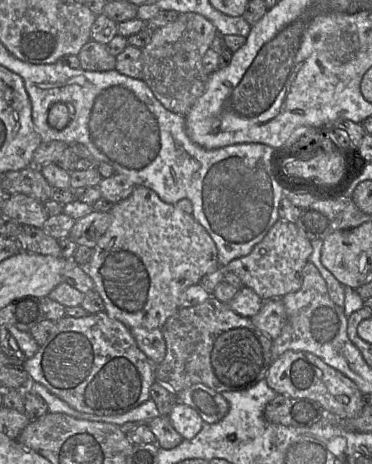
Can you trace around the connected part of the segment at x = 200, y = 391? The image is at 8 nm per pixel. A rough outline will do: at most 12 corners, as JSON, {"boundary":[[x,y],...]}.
{"boundary":[[204,384],[175,394],[193,408],[208,424],[221,421],[229,403]]}

